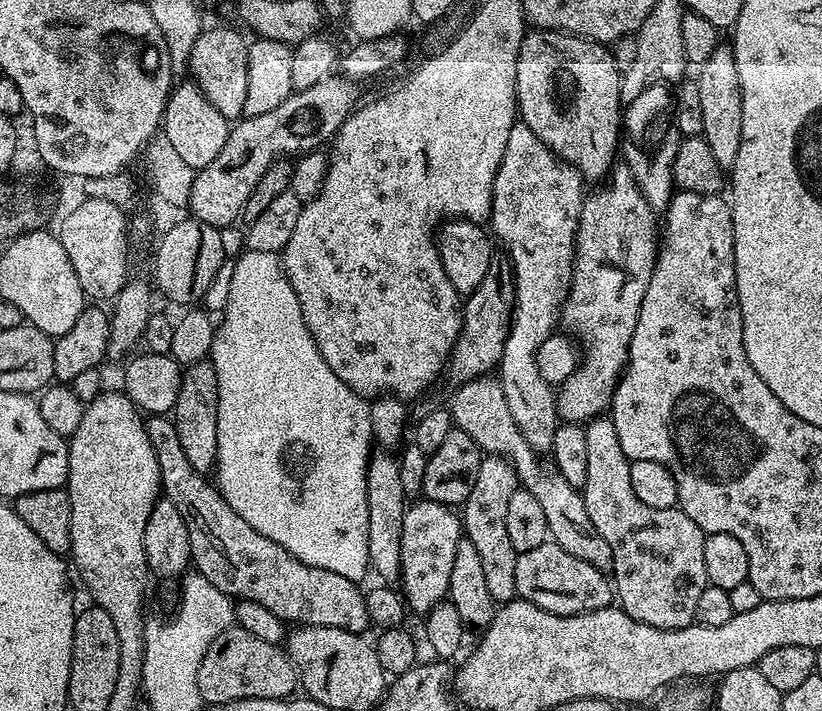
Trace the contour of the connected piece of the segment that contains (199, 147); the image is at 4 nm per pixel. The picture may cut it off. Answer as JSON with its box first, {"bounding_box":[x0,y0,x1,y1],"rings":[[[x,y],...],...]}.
{"bounding_box":[162,82,230,170],"rings":[[[195,82],[177,83],[164,107],[162,134],[174,146],[175,152],[188,166],[199,170],[210,166],[218,158],[222,146],[226,146],[230,121],[218,112],[218,106],[206,98],[206,94]]]}

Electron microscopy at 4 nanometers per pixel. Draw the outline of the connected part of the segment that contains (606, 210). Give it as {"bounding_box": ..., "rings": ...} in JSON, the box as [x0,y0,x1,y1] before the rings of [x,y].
{"bounding_box":[556,163,658,422],"rings":[[[617,163],[597,188],[600,189],[593,196],[591,193],[584,198],[576,231],[572,282],[562,309],[563,327],[565,324],[573,337],[581,336],[588,343],[582,348],[582,359],[574,374],[556,392],[556,411],[564,422],[587,422],[609,411],[616,384],[628,362],[628,347],[658,251],[657,215],[647,204],[627,163]]]}

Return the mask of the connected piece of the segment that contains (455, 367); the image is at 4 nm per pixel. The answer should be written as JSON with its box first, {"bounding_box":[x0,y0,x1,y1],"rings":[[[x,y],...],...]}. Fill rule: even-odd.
{"bounding_box":[446,262,516,386],"rings":[[[493,262],[486,278],[471,292],[462,304],[460,333],[448,356],[446,380],[452,386],[476,380],[491,373],[499,365],[502,350],[506,346],[508,331],[512,325],[512,310],[516,307],[516,280],[512,276],[512,266],[507,262]]]}

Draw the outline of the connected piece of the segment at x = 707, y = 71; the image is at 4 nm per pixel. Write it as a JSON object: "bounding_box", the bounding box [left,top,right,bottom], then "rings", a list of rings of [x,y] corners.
{"bounding_box":[695,43,742,169],"rings":[[[727,43],[717,44],[714,54],[699,65],[700,77],[695,77],[698,99],[702,101],[702,133],[721,168],[731,169],[734,158],[738,158],[738,146],[742,146],[742,94],[738,82],[738,66]]]}

